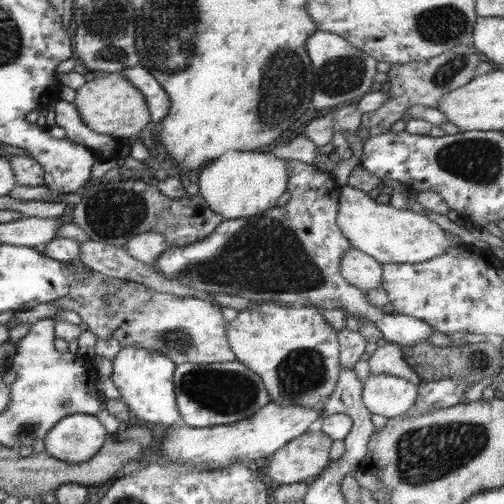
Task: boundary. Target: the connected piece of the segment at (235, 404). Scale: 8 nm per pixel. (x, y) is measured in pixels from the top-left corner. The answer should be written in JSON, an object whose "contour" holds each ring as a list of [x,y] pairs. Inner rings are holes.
{"contour":[[[184,362],[175,369],[175,386],[182,423],[196,428],[227,425],[258,413],[271,401],[259,374],[243,362],[196,364]]]}

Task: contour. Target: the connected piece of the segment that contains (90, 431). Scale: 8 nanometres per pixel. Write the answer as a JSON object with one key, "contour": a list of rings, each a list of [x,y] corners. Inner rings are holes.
{"contour":[[[71,414],[60,420],[44,438],[45,452],[70,464],[90,461],[103,449],[106,434],[96,416]]]}

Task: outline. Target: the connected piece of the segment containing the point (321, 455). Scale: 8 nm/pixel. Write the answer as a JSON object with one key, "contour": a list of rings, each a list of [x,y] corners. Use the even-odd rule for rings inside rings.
{"contour":[[[320,429],[308,430],[261,465],[268,469],[268,478],[275,485],[306,482],[324,472],[332,462],[329,458],[332,443],[332,438]]]}

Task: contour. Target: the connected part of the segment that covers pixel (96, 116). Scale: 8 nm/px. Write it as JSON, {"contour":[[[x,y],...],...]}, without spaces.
{"contour":[[[116,73],[102,74],[101,77],[86,81],[75,94],[74,104],[80,112],[84,125],[98,134],[124,136],[131,140],[136,133],[150,124],[150,108],[144,95],[121,75]]]}

